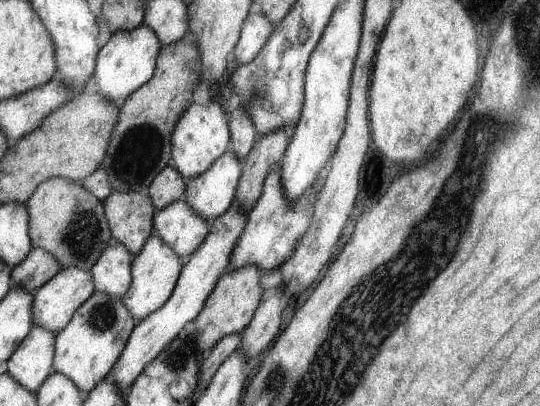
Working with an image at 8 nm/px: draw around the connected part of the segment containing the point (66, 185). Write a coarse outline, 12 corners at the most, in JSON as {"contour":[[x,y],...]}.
{"contour":[[48,179],[26,206],[33,248],[90,271],[116,243],[103,202]]}

